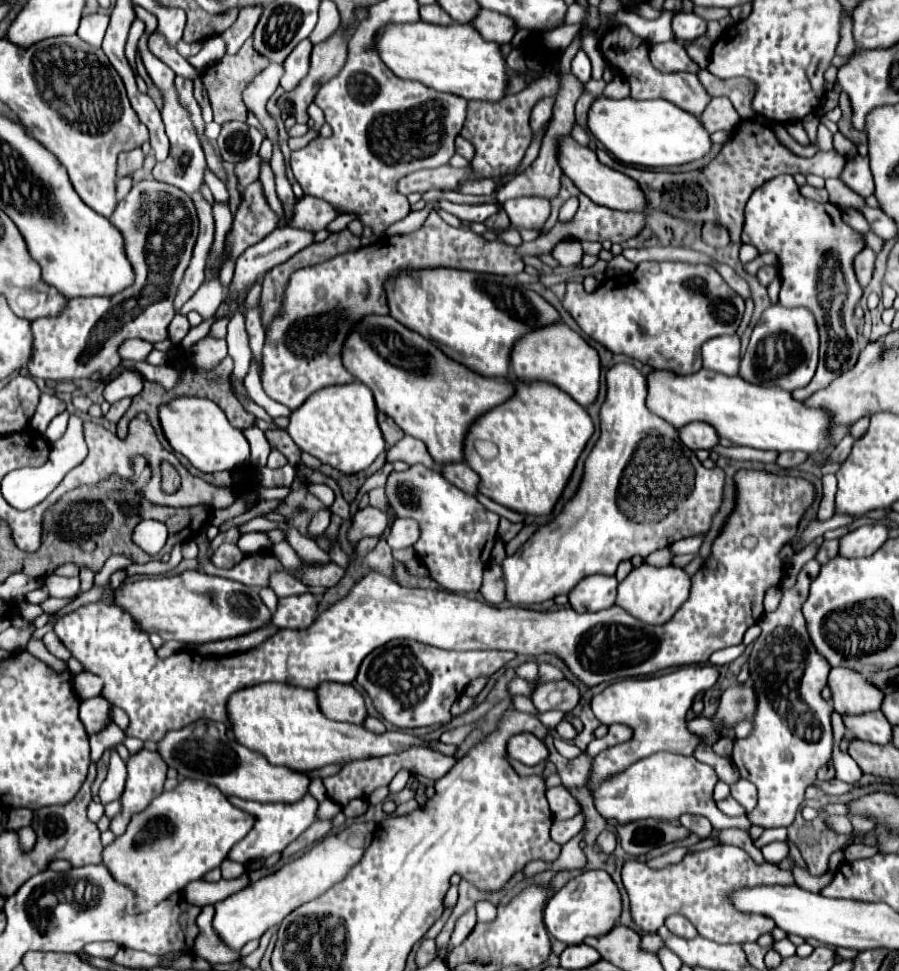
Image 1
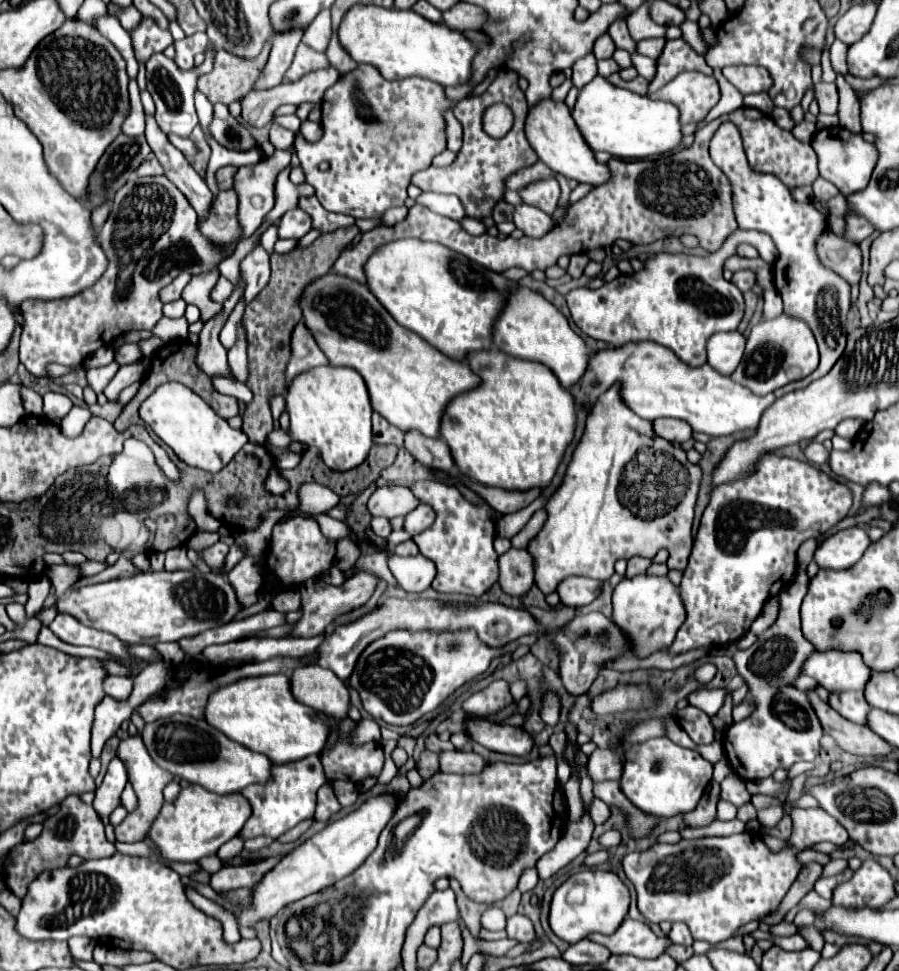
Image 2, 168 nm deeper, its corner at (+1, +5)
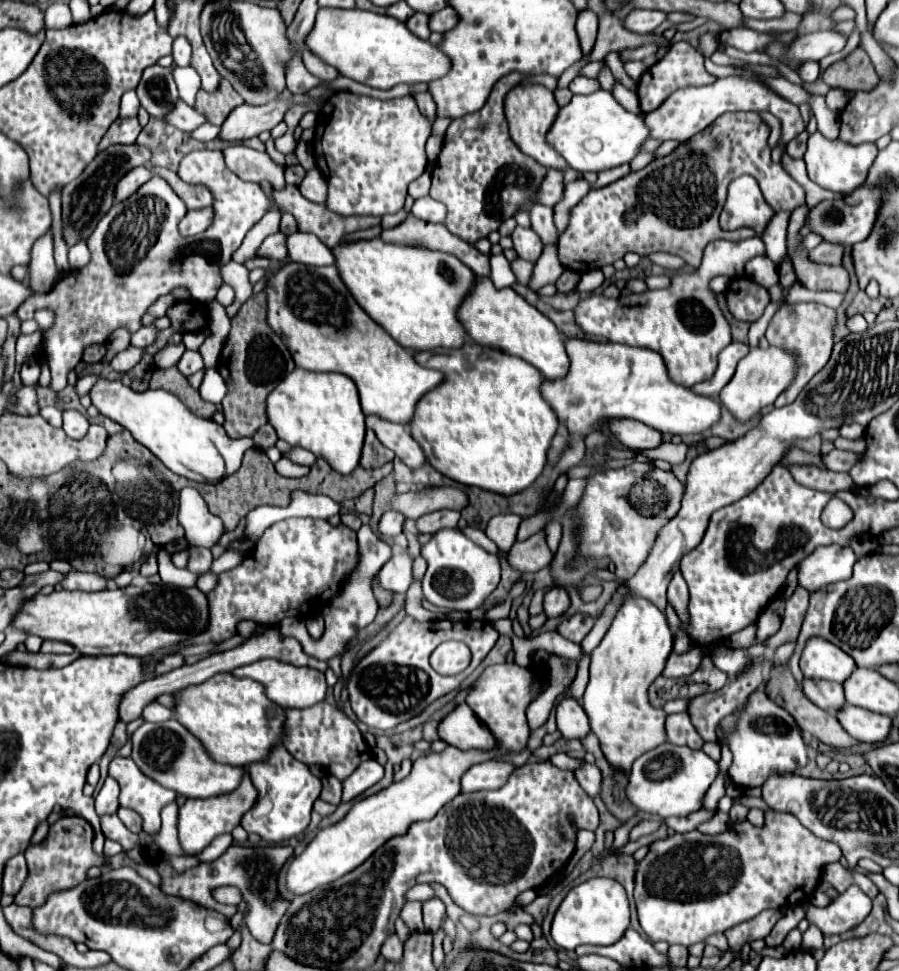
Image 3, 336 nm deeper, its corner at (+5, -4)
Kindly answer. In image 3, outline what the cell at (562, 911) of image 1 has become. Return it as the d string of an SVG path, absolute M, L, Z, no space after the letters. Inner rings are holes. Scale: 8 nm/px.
M596 877L574 887L552 921L552 939L556 945L574 951L578 945L612 945L630 927L630 905L624 887L614 879Z

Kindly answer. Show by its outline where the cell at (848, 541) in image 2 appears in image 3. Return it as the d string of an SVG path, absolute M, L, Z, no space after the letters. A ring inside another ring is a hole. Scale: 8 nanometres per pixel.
M828 545L818 547L798 565L798 585L808 593L820 591L830 583L846 581L852 577L852 565L856 563L856 555L848 547Z

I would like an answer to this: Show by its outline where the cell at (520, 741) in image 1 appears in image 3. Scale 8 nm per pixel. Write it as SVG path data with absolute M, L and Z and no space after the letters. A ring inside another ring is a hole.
M460 703L452 713L448 713L440 721L438 735L442 741L462 751L468 749L490 751L496 747L496 741L492 739L488 727L474 715L474 711L466 703Z

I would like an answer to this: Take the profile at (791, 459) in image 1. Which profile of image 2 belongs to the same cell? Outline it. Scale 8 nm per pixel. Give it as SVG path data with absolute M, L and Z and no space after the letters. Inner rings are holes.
M810 444L806 450L804 450L804 456L814 462L814 464L824 464L828 460L828 450L822 446L822 444Z

